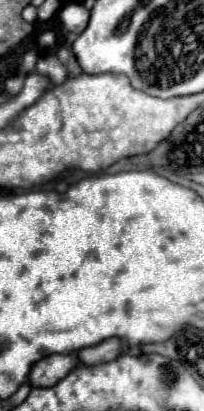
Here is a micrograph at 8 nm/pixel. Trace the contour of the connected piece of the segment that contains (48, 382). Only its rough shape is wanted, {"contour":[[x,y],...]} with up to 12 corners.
{"contour":[[52,354],[30,372],[32,386],[54,386],[76,366],[74,354]]}

